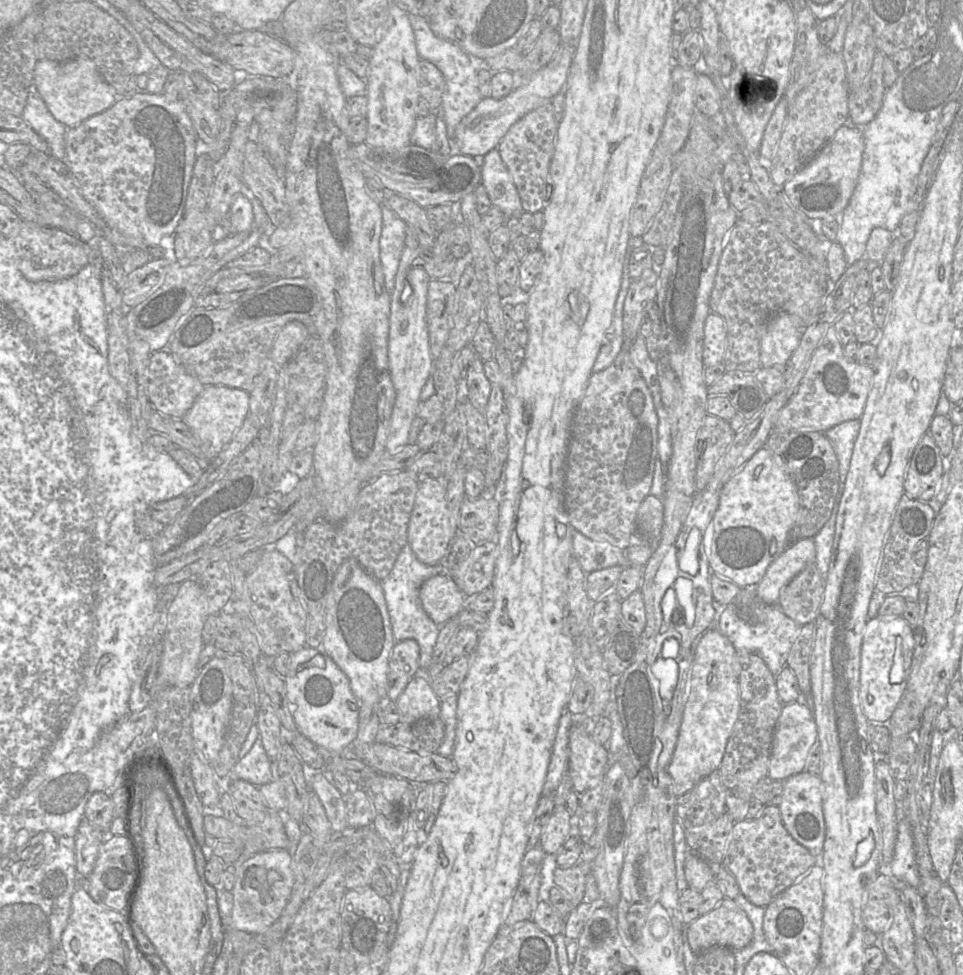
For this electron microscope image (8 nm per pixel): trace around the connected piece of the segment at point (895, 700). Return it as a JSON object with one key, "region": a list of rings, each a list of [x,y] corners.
{"region":[[[878,615],[867,620],[861,645],[859,696],[869,723],[891,718],[907,688],[914,648],[914,629],[902,615]]]}

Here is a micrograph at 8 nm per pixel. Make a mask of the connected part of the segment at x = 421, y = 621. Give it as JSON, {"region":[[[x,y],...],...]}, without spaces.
{"region":[[[407,543],[399,553],[390,573],[381,582],[393,637],[396,642],[413,639],[418,643],[420,669],[427,669],[431,663],[440,626],[434,623],[423,610],[418,596],[419,587],[425,580],[440,573],[446,573],[440,563],[427,565],[420,562]]]}

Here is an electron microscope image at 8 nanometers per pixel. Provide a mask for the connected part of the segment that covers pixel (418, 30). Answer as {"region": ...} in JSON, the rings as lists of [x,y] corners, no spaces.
{"region":[[[409,14],[409,21],[415,37],[415,44],[420,59],[433,63],[443,74],[445,79],[445,90],[442,95],[442,104],[439,110],[445,121],[447,136],[454,149],[454,132],[461,120],[468,115],[482,100],[479,90],[477,71],[479,65],[483,64],[481,58],[473,58],[455,43],[440,38],[430,28],[427,17]]]}

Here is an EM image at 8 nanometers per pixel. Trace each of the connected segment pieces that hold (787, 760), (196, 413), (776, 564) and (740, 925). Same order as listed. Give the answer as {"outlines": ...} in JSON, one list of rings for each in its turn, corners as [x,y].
{"outlines":[[[[797,701],[783,705],[773,734],[768,762],[769,778],[784,781],[790,776],[804,771],[809,751],[815,744],[818,744],[818,732],[812,709]]],[[[223,385],[205,386],[193,406],[182,420],[189,426],[205,460],[213,460],[231,441],[233,435],[249,414],[250,395],[248,392]]],[[[813,538],[790,544],[767,568],[755,587],[759,600],[778,604],[781,590],[808,564],[815,563],[816,548]]],[[[724,898],[713,910],[699,916],[687,927],[687,939],[694,954],[713,946],[733,951],[746,947],[753,938],[753,925],[744,910]]]]}

